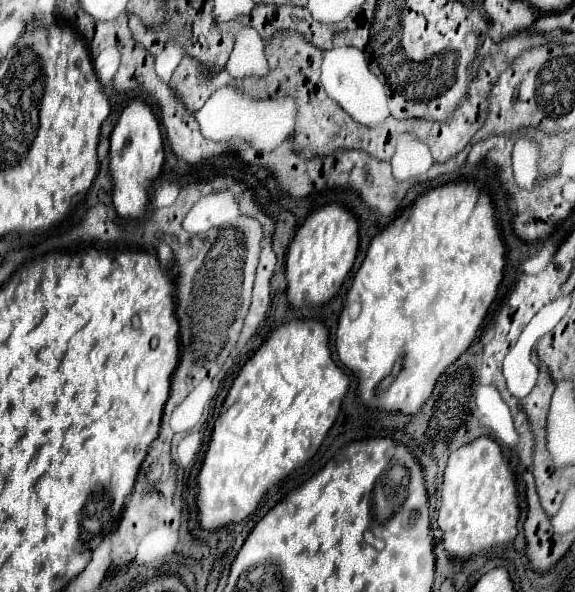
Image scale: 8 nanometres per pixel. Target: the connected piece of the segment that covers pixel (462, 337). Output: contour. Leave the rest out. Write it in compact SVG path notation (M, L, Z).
M459 181L459 183L447 183L441 187L435 187L423 195L419 195L411 207L407 207L391 225L387 225L387 229L371 241L367 257L353 277L353 285L345 297L345 305L343 305L343 311L339 317L339 329L337 329L337 341L335 341L339 359L359 377L357 395L359 395L361 403L371 409L399 411L405 415L415 415L423 407L423 403L429 399L429 395L433 393L433 387L435 387L439 375L453 361L457 361L469 349L473 339L477 337L477 331L479 331L479 327L487 315L487 309L497 295L497 287L503 279L503 265L505 265L505 243L501 241L501 235L497 229L491 197L485 189L479 189L473 183Z

